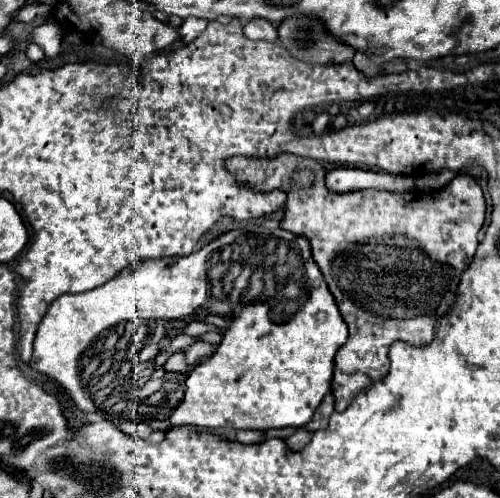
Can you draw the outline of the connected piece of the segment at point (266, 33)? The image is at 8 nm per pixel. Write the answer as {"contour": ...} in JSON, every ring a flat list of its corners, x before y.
{"contour":[[264,18,250,20,250,22,244,26,244,34,246,34,246,38,250,38,250,40,270,40,270,42,274,42,274,40,278,38,276,28,274,28,268,20,264,20]]}

